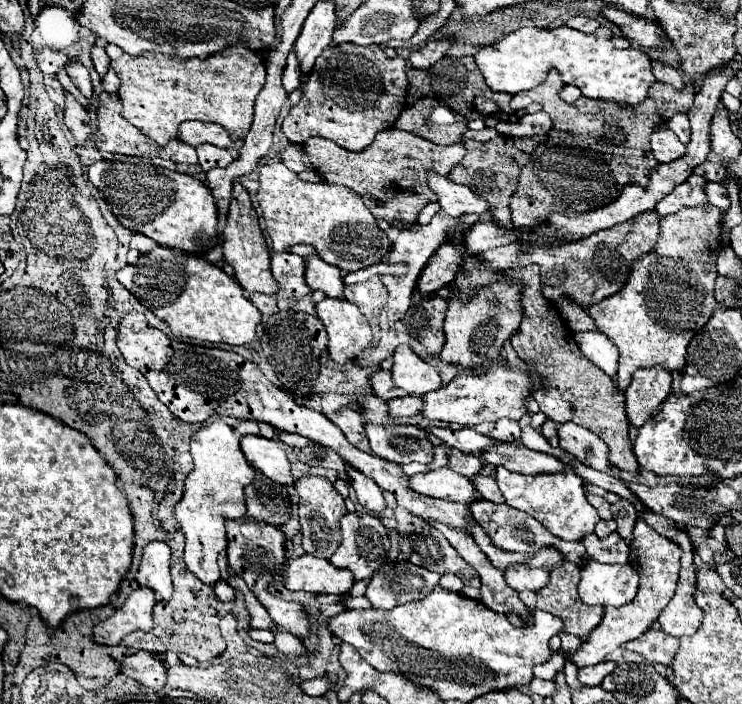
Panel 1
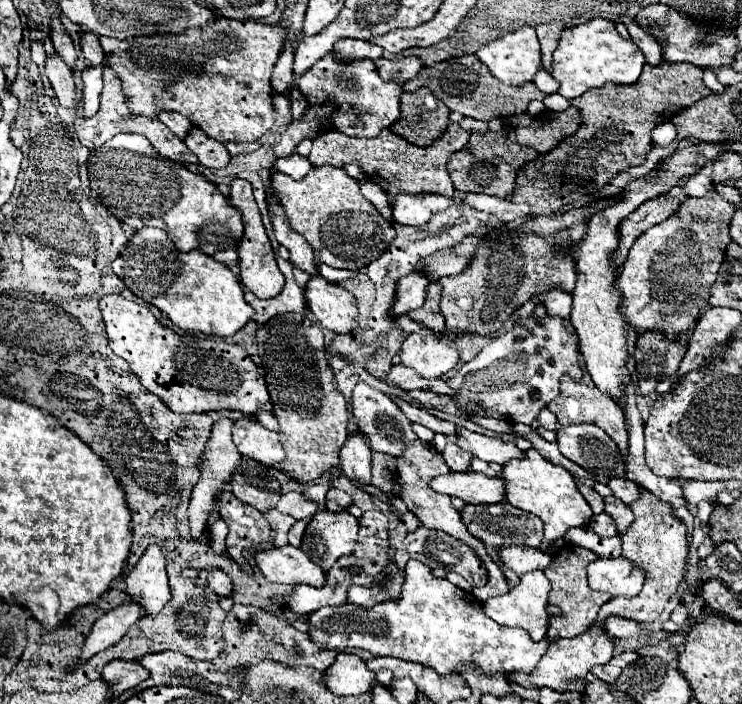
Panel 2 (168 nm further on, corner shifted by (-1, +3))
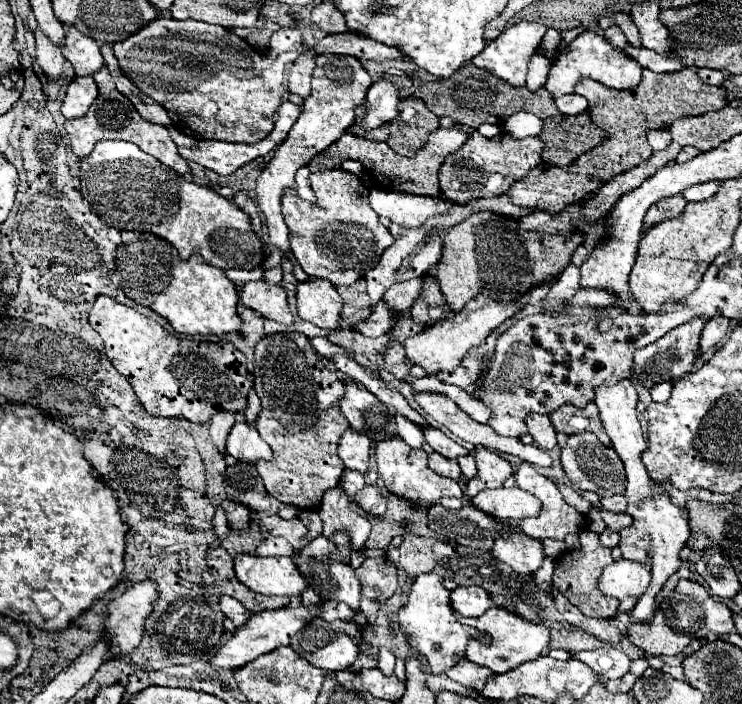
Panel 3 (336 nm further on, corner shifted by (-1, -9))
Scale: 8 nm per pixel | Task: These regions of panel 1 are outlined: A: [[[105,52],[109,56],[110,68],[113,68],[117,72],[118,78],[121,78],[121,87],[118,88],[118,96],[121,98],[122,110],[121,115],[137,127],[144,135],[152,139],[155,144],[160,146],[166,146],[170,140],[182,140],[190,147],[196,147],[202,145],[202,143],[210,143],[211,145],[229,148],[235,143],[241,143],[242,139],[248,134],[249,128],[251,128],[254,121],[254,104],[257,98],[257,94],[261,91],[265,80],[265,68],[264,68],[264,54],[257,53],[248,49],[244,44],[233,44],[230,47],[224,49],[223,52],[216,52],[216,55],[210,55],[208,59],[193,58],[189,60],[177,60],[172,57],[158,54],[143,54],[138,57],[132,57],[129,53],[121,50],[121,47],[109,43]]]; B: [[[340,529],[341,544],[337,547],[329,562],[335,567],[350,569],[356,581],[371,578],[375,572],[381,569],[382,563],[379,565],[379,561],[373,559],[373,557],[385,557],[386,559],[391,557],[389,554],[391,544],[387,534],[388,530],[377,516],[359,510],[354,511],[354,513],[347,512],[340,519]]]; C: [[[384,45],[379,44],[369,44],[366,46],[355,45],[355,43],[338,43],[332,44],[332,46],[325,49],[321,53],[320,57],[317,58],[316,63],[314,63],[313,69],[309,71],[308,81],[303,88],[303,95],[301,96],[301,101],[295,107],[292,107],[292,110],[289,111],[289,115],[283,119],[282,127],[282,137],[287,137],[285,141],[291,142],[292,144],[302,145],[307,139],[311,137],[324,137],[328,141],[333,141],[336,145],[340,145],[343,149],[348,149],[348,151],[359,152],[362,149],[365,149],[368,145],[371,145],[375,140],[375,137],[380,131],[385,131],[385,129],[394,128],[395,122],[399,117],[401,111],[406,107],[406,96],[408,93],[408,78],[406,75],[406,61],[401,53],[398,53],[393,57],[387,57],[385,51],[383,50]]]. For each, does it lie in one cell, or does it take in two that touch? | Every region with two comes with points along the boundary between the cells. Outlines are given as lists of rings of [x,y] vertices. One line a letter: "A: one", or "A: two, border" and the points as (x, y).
A: two, border (180, 139), (177, 134), (177, 127), (182, 122), (194, 119), (217, 122), (235, 142)
B: one
C: one

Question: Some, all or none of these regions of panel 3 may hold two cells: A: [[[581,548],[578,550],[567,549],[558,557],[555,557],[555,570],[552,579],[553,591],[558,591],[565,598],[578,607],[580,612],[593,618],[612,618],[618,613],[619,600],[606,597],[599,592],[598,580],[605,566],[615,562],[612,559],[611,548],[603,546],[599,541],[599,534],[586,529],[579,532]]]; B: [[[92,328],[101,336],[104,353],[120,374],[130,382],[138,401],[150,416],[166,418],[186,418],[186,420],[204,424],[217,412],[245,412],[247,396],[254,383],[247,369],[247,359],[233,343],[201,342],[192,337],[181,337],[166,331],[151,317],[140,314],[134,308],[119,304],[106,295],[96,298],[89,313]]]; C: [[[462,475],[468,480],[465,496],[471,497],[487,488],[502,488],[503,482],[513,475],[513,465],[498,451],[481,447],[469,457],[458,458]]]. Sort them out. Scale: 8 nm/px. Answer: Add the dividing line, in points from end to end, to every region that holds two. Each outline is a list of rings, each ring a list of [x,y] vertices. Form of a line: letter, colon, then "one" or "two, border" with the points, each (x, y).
A: one
B: one
C: two, border (473, 454), (477, 474), (468, 481)

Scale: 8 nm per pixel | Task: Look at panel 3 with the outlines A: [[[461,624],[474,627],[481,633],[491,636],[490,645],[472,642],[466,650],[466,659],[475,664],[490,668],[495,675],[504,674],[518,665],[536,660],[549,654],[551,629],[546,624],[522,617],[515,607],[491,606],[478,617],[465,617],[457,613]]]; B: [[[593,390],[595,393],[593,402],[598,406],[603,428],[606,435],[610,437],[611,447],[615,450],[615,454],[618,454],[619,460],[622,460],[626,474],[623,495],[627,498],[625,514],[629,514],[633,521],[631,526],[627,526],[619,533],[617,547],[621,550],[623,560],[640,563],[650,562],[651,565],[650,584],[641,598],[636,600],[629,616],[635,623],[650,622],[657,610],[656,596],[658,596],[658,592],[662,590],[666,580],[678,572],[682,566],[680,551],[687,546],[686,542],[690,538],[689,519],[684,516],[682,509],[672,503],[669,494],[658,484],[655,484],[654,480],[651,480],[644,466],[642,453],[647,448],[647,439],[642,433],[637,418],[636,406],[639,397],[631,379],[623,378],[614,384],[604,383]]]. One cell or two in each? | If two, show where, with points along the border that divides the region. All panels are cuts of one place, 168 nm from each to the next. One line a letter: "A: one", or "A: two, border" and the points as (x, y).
A: one
B: one

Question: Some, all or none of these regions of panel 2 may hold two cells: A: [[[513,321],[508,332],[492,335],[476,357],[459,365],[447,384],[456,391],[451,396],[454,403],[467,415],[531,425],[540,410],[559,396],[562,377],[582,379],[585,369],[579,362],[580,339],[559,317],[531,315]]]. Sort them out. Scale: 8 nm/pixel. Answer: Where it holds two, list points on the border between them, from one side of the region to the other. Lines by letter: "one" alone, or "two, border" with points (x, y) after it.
A: one

